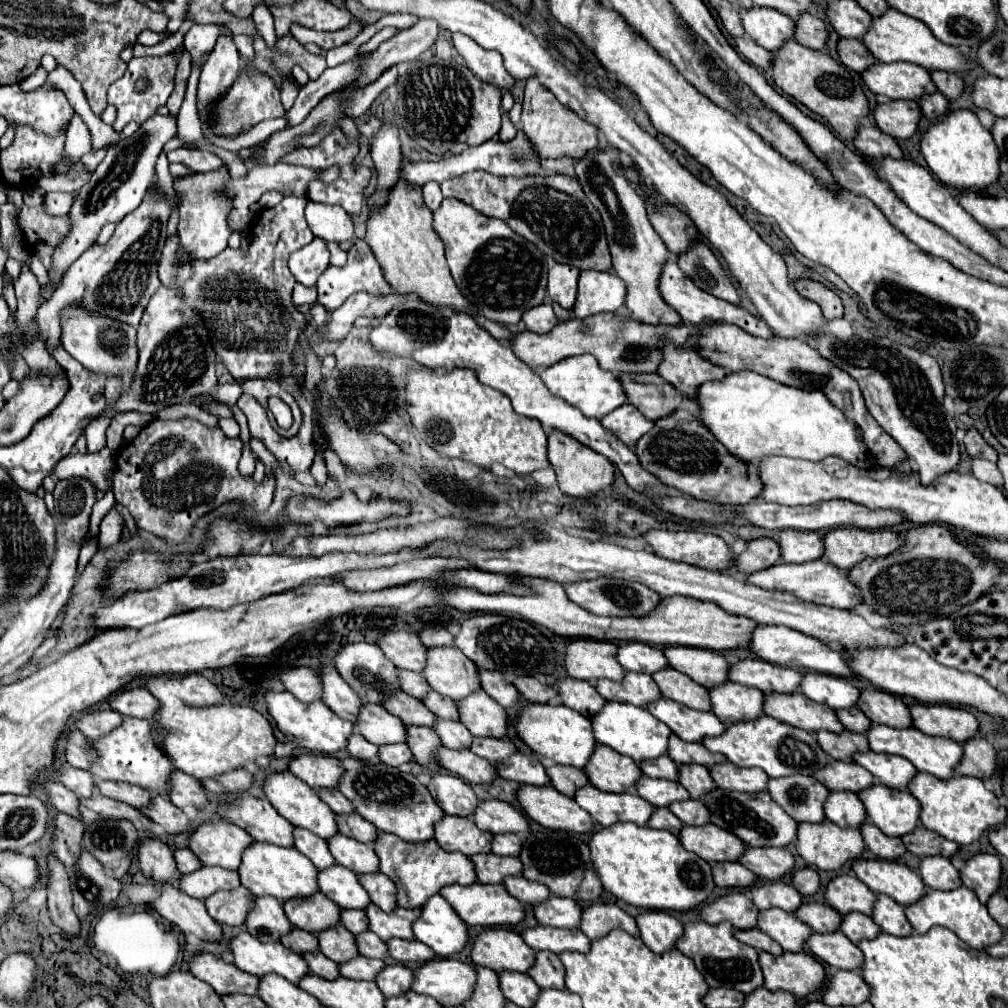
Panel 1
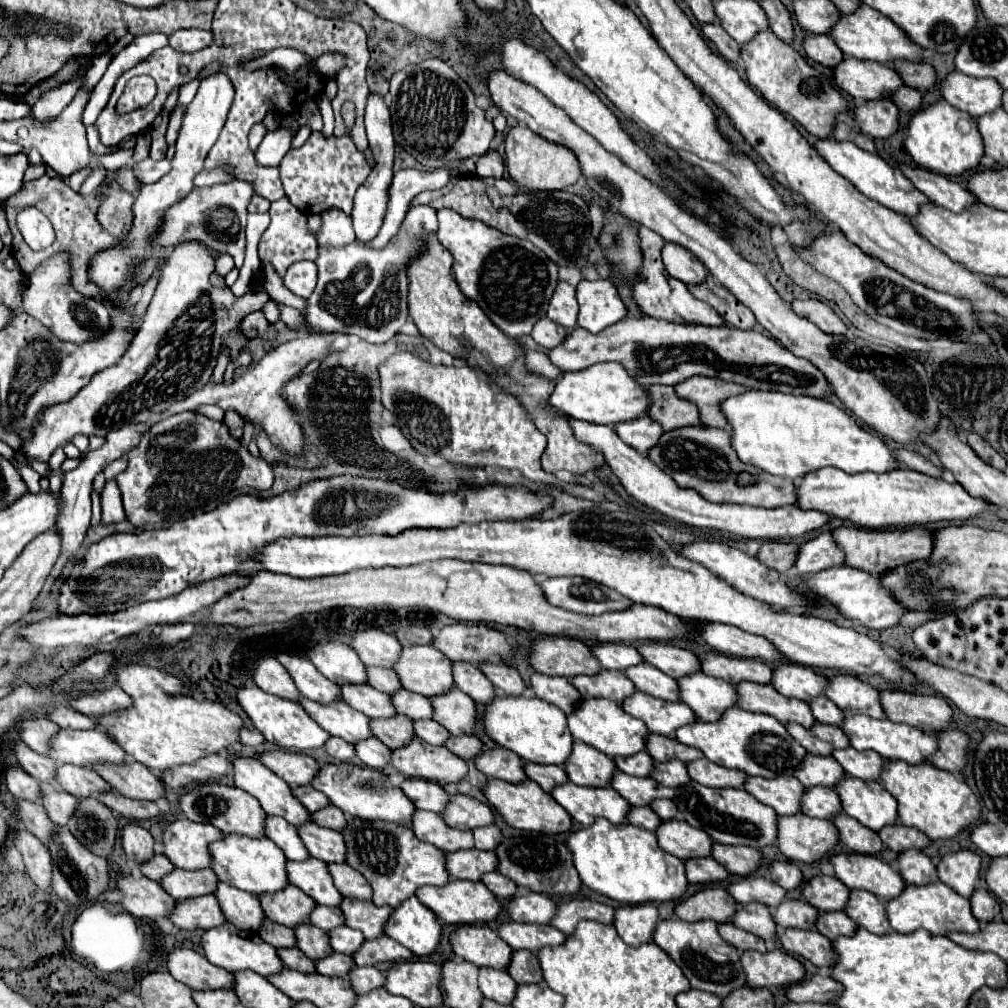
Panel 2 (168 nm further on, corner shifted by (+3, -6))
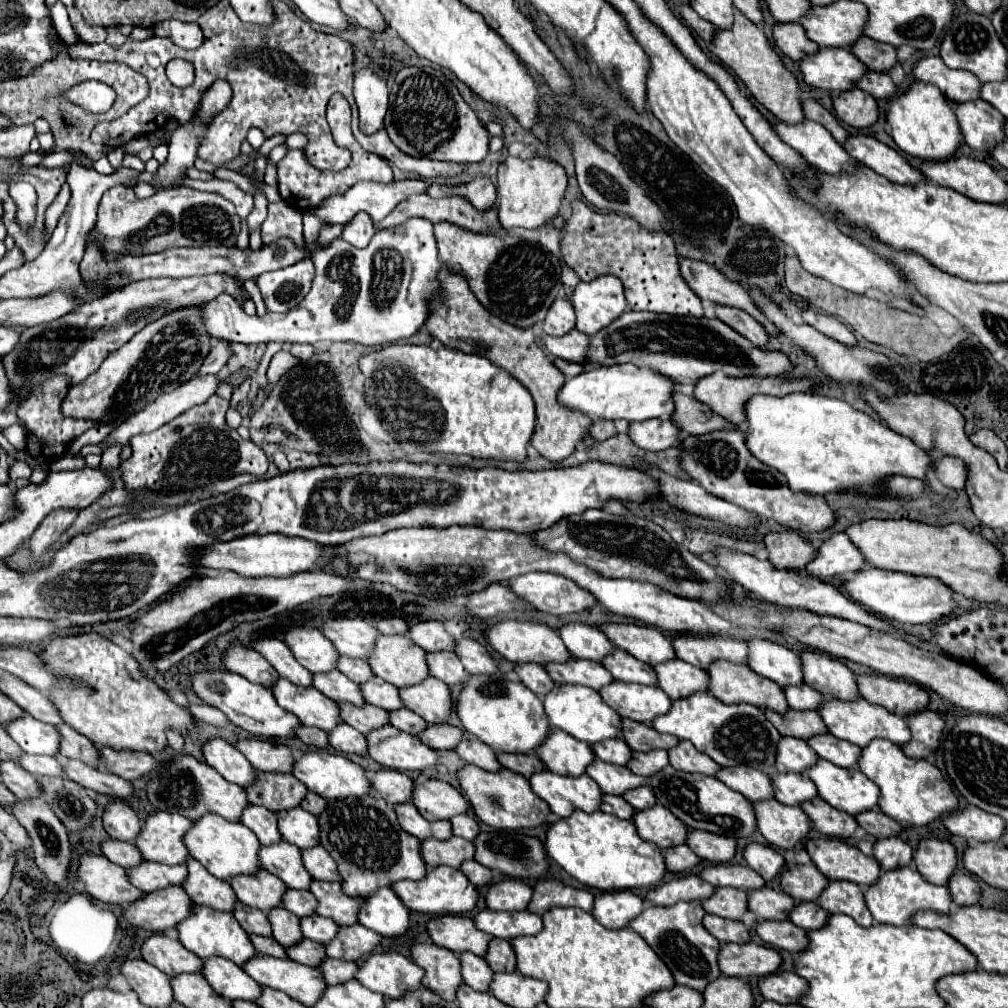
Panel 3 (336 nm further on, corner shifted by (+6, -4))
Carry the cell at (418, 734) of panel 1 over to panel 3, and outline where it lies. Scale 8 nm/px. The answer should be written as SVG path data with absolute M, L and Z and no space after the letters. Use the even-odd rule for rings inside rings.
M343 702L343 704L339 704L339 716L345 724L357 728L361 734L367 734L367 732L387 724L387 710L383 710L379 706L371 706L371 704L355 706L355 704Z

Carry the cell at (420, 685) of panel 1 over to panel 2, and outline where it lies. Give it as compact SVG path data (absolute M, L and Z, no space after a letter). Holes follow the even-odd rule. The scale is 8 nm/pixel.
M368 668L368 684L386 694L396 694L402 690L398 674L388 668Z

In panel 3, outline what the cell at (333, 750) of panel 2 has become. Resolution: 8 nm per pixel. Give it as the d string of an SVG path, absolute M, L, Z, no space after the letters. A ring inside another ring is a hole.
M299 726L295 730L295 736L307 744L309 748L317 748L317 750L327 750L329 744L327 744L327 732L319 730L319 728L311 728L311 726Z

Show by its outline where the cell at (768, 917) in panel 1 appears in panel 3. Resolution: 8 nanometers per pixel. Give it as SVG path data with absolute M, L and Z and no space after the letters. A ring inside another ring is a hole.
M729 886L715 888L709 898L701 900L701 906L707 914L741 920L741 916L747 912L747 892Z

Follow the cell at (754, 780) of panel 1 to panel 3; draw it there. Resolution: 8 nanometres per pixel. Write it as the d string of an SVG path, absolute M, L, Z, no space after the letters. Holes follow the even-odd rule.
M679 740L677 746L667 750L667 754L669 754L669 764L675 770L699 772L707 776L715 776L715 772L719 770L715 760L711 760L709 756L703 756L703 752L699 752L689 740Z

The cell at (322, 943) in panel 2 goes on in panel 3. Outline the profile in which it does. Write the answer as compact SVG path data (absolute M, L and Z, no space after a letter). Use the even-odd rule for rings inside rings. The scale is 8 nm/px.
M271 908L267 912L271 934L273 938L287 948L287 944L295 944L295 940L303 940L303 934L299 932L299 918L293 912L287 912L285 908Z

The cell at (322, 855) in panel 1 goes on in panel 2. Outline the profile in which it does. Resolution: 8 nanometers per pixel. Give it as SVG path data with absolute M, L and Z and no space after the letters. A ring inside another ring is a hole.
M268 816L266 820L266 836L284 850L286 858L288 860L294 860L294 862L304 862L310 858L310 852L308 848L304 846L300 834L298 834L298 828L288 824L284 818L274 818L274 816Z

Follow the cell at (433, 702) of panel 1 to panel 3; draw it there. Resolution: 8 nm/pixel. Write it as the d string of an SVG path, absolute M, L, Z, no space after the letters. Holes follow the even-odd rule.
M373 678L373 680L359 684L359 688L361 688L361 694L367 704L373 704L373 706L379 706L385 710L395 710L395 708L403 706L403 702L399 700L399 690L385 680Z

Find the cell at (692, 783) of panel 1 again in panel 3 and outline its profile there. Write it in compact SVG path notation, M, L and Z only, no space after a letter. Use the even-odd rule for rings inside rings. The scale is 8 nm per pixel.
M651 750L651 752L633 752L631 760L627 762L627 768L637 776L647 778L659 772L659 768L665 768L667 764L669 764L667 750Z

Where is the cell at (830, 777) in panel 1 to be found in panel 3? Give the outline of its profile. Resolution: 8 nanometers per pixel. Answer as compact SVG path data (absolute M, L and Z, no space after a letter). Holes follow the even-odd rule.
M783 736L777 742L775 768L779 772L805 772L811 764L815 764L815 760L817 756L811 752L805 740Z

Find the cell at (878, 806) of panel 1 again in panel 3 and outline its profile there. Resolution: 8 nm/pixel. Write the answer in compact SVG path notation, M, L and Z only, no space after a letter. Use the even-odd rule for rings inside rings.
M817 760L807 768L807 776L817 786L819 798L851 816L871 810L879 800L879 788L857 768L841 768L827 760Z

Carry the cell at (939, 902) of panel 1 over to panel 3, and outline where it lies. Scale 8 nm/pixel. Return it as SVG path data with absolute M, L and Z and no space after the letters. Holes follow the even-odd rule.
M901 866L895 870L883 872L875 884L865 888L863 896L865 896L865 904L871 910L875 922L893 924L893 926L909 924L909 918L919 910L947 912L949 904L951 904L947 886L935 886L935 884L923 880L923 876L919 876L919 872L911 866Z

